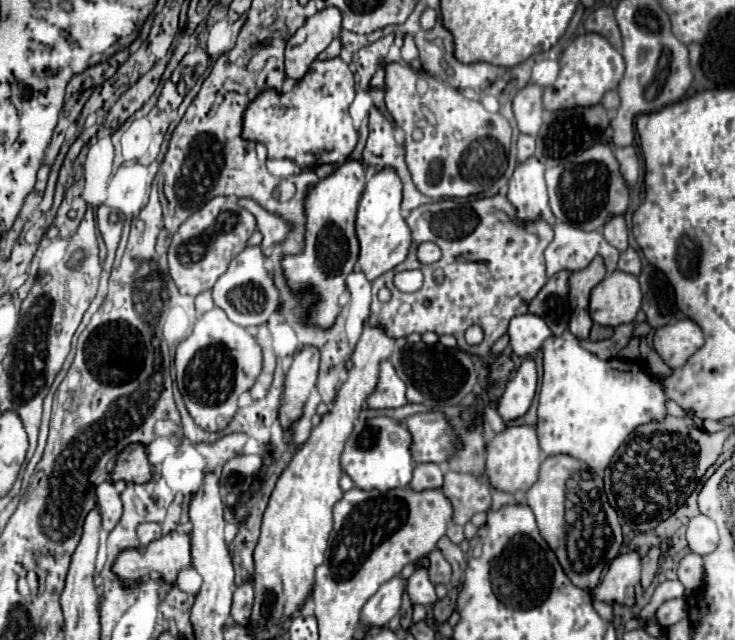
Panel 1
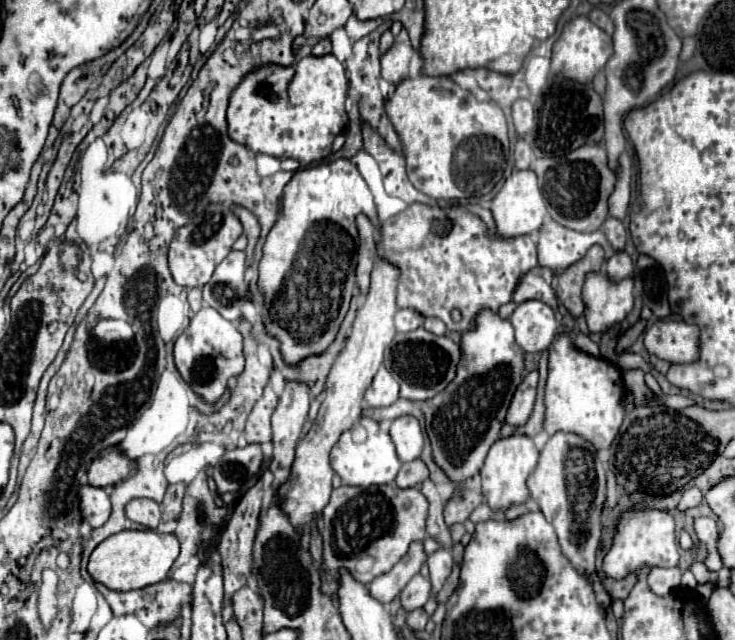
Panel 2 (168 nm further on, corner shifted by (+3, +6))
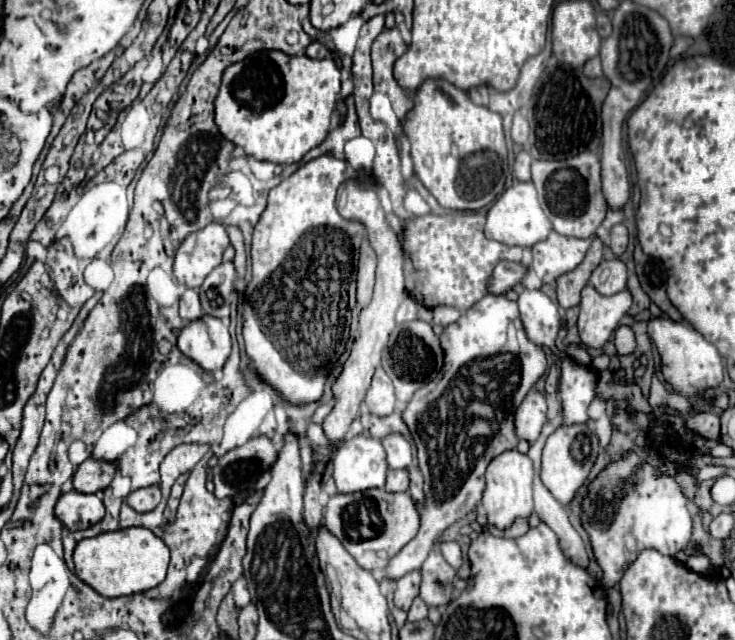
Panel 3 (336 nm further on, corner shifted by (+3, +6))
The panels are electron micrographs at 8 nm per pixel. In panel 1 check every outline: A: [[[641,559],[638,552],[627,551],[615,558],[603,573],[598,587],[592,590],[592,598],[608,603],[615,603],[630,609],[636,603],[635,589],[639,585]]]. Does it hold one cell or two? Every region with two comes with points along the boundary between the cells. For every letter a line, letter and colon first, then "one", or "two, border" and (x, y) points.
A: one

